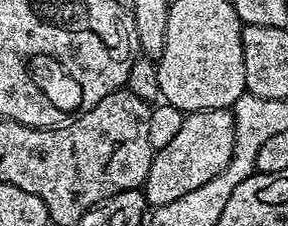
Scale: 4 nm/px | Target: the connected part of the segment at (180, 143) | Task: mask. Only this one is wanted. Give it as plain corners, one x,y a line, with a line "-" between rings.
229,108
187,112
182,124
180,124
180,131
169,140
166,147
157,150
154,154
152,167
148,171
144,186
147,203
151,207
167,205
180,195
188,195
188,191
196,191
196,187
204,187
204,183
208,183
208,179
220,175
220,171
224,171
224,167
228,167
233,154
234,114

